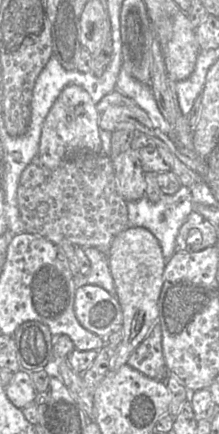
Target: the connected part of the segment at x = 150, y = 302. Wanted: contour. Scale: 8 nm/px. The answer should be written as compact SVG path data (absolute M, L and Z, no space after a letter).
M129 227L115 236L107 253L107 261L123 316L123 339L109 363L109 373L113 373L127 364L131 353L158 323L158 300L167 261L157 238L141 227Z

